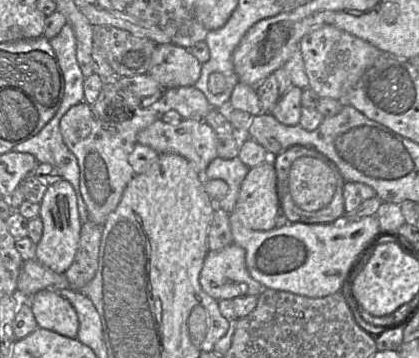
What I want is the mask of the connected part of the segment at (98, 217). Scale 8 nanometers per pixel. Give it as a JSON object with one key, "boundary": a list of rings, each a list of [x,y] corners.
{"boundary":[[[163,91],[163,95],[160,98],[160,100],[156,103],[154,103],[152,106],[148,107],[148,108],[139,108],[135,111],[135,115],[132,119],[125,119],[123,121],[117,121],[115,122],[109,122],[107,120],[104,119],[99,119],[97,117],[94,116],[93,111],[92,111],[92,105],[82,101],[79,104],[71,107],[66,113],[65,115],[61,118],[60,121],[60,132],[62,134],[63,137],[63,141],[66,144],[66,146],[68,147],[68,149],[76,156],[77,160],[78,160],[78,166],[79,166],[79,171],[80,171],[80,192],[81,195],[83,197],[83,200],[86,204],[87,207],[87,211],[88,211],[88,220],[97,224],[97,225],[101,225],[103,226],[108,215],[113,212],[116,207],[118,206],[122,194],[127,186],[127,184],[132,180],[132,178],[134,177],[135,173],[134,170],[132,168],[132,166],[129,164],[128,162],[128,157],[130,155],[130,153],[133,151],[135,145],[137,144],[137,135],[140,131],[142,131],[143,129],[147,128],[149,125],[151,125],[153,122],[155,122],[158,119],[161,119],[162,115],[166,112],[170,110],[169,106],[167,104],[165,104],[164,102],[164,91]]]}

